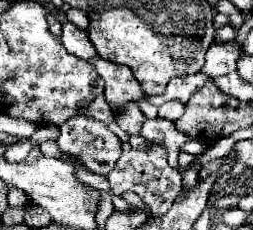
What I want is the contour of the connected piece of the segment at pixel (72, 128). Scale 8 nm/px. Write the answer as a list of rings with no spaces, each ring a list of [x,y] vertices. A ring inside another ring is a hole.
[[[84,113],[70,117],[56,139],[64,153],[76,155],[82,165],[98,175],[108,175],[122,155],[120,139],[102,123]]]

